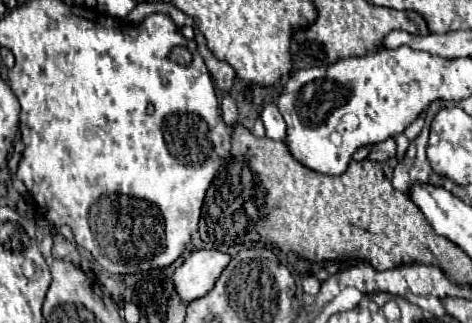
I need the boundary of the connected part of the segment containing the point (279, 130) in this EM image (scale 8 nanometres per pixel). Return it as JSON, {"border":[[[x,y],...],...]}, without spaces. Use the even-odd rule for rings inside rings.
{"border":[[[267,104],[265,110],[261,112],[261,118],[263,118],[263,124],[265,124],[265,130],[267,130],[267,138],[271,140],[285,140],[285,120],[281,116],[281,112],[277,110],[275,104]]]}

